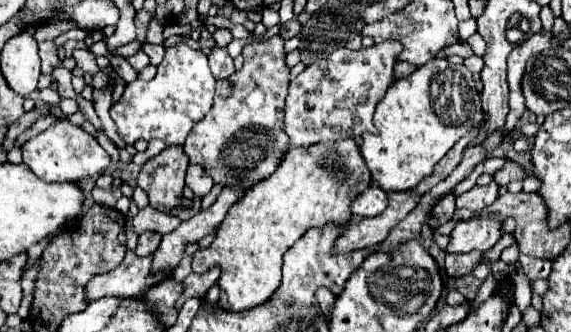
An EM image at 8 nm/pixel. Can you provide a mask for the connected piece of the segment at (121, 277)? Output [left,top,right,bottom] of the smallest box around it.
[85,252,163,304]

